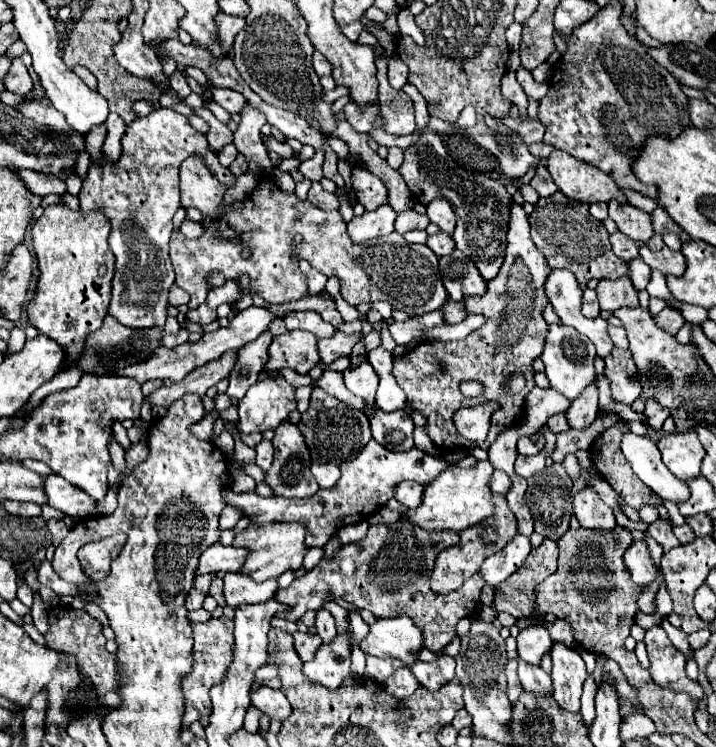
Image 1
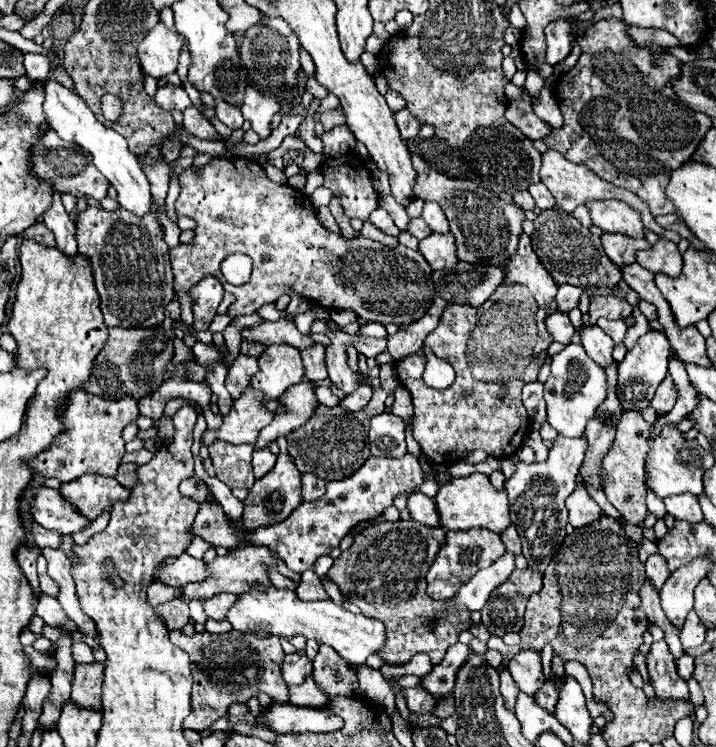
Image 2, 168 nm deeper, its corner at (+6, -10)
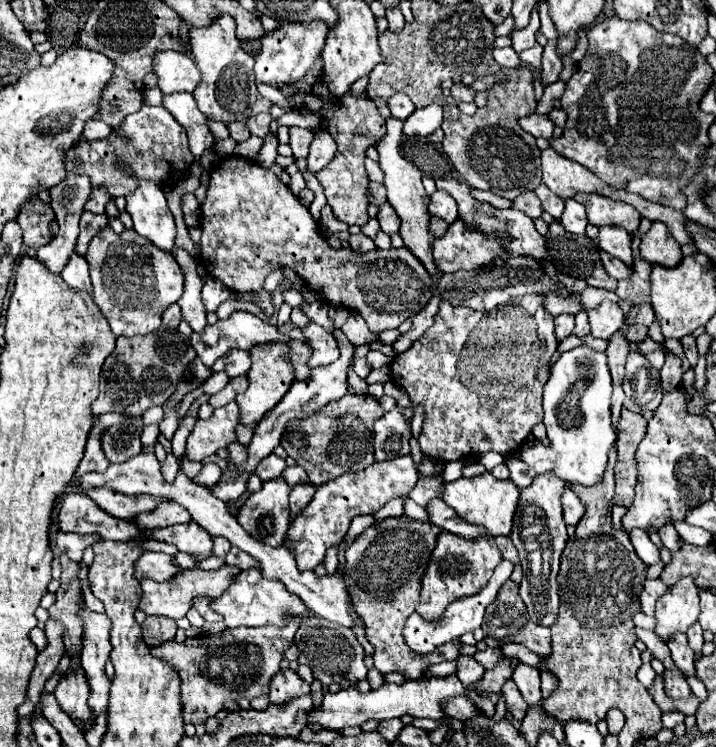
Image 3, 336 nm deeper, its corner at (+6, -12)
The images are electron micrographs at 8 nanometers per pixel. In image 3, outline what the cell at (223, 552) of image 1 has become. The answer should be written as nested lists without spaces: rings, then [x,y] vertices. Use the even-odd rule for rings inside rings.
[[[144,552],[134,564],[134,578],[152,578],[152,580],[168,580],[168,576],[176,576],[176,564],[168,554]]]

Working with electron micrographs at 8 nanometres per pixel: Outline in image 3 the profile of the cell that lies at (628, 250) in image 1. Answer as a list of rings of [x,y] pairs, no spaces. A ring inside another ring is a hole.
[[[602,226],[598,234],[598,244],[608,254],[622,260],[626,266],[632,266],[632,250],[630,250],[630,234],[624,228],[616,226]]]

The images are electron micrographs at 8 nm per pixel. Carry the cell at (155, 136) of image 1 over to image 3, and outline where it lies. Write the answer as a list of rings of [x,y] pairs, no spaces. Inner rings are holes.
[[[106,226],[92,238],[86,262],[90,266],[94,302],[106,316],[114,336],[130,338],[154,332],[162,322],[162,312],[182,296],[184,276],[172,254],[152,248],[152,244],[136,236],[134,230],[126,230],[118,236]]]

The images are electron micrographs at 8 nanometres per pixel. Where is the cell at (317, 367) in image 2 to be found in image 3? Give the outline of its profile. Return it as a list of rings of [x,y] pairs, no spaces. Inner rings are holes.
[[[290,340],[288,342],[290,352],[288,352],[288,362],[294,368],[294,378],[296,380],[306,380],[308,378],[308,358],[310,358],[310,348],[308,344],[300,342],[300,340]]]

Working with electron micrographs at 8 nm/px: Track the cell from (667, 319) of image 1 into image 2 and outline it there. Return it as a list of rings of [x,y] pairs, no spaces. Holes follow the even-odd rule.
[[[650,330],[644,336],[640,336],[636,346],[626,354],[626,358],[616,364],[616,372],[618,372],[616,396],[618,396],[624,410],[644,410],[650,404],[654,390],[658,388],[658,384],[668,374],[668,354],[670,354],[670,350],[672,348],[668,344],[666,334],[658,332],[658,330]]]

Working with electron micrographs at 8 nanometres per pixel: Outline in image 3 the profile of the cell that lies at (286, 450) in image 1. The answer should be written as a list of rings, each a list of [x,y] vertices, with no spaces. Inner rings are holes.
[[[282,480],[264,482],[260,492],[254,492],[242,506],[238,522],[256,540],[280,548],[286,542],[286,532],[290,526],[288,508],[290,486]]]

